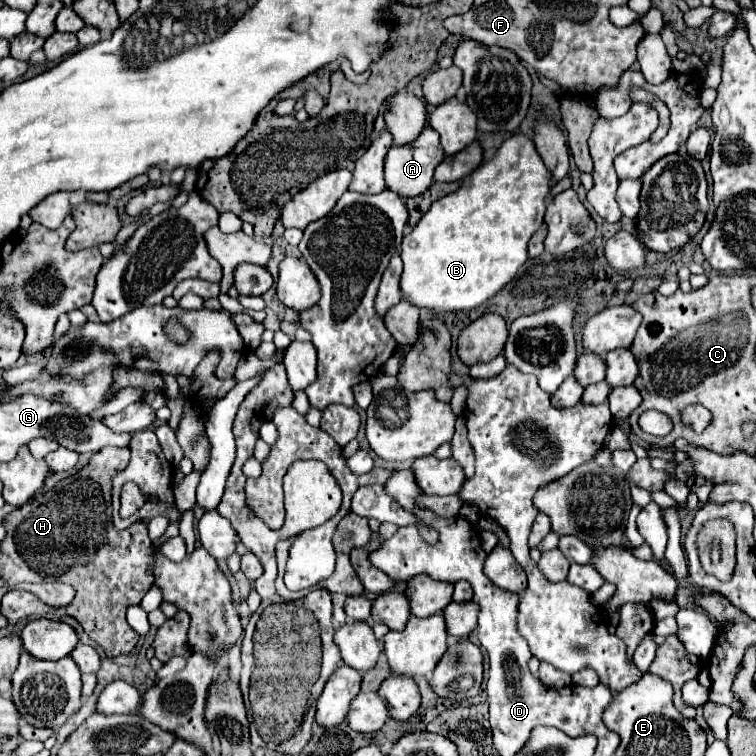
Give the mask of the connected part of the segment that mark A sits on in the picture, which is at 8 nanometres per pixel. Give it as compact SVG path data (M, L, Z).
M427 126L421 136L401 148L391 148L387 158L385 158L385 184L387 190L399 194L401 198L415 198L419 194L423 194L423 190L427 190L433 182L433 170L437 168L437 164L441 164L445 158L445 152L439 144L439 134L435 134L435 130L431 126Z

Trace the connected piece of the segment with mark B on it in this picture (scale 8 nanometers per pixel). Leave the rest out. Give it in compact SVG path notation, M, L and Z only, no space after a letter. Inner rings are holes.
M513 134L509 140L505 140L501 144L501 148L497 150L497 154L485 162L485 166L479 166L471 176L467 176L461 184L461 188L457 192L451 192L439 200L435 200L431 204L431 210L427 210L427 214L419 220L419 224L403 238L403 248L401 248L401 260L403 260L403 272L401 272L401 294L403 298L407 298L407 302L411 302L417 308L425 308L431 314L439 314L439 312L463 312L463 310L473 310L477 306L481 306L483 302L491 300L505 284L509 284L517 270L525 264L527 260L527 242L533 236L533 232L543 224L543 216L545 216L545 198L549 196L551 190L551 172L545 168L541 156L537 154L535 146L531 144L531 140L525 134Z

